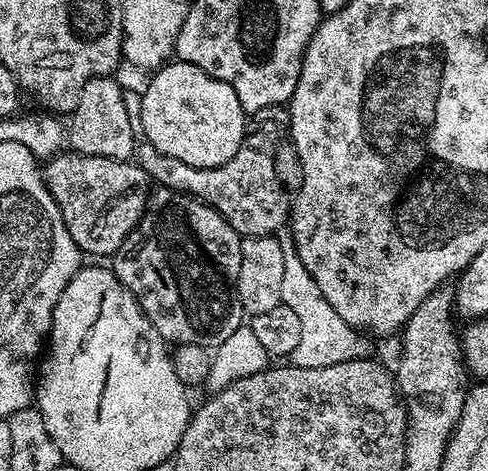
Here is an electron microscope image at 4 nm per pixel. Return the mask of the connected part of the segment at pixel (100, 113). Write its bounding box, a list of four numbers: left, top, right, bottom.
[67,76,135,162]

